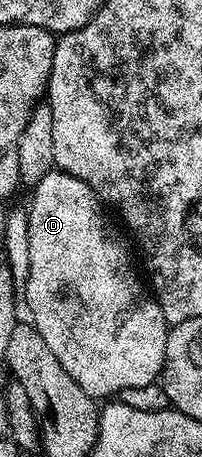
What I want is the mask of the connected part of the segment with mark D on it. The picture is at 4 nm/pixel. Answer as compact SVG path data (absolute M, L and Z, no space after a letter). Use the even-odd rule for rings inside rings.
M56 168L47 176L43 176L43 180L39 180L37 186L32 187L31 194L33 194L33 199L27 203L29 211L27 241L31 248L31 268L28 280L23 283L23 302L25 298L26 304L29 305L31 316L29 318L33 327L37 329L40 336L43 336L44 343L51 348L52 355L59 360L64 372L67 372L68 376L71 376L72 380L79 384L83 392L89 394L94 400L109 400L114 396L120 396L123 388L143 388L147 384L157 382L161 377L163 360L167 352L167 336L170 325L166 322L156 298L146 289L143 282L143 287L141 287L141 282L137 279L136 272L133 271L133 258L129 255L128 248L121 243L120 236L109 227L102 203L91 192L91 188L87 188L87 184L83 184L83 180L75 180L75 176L64 174L62 170Z

